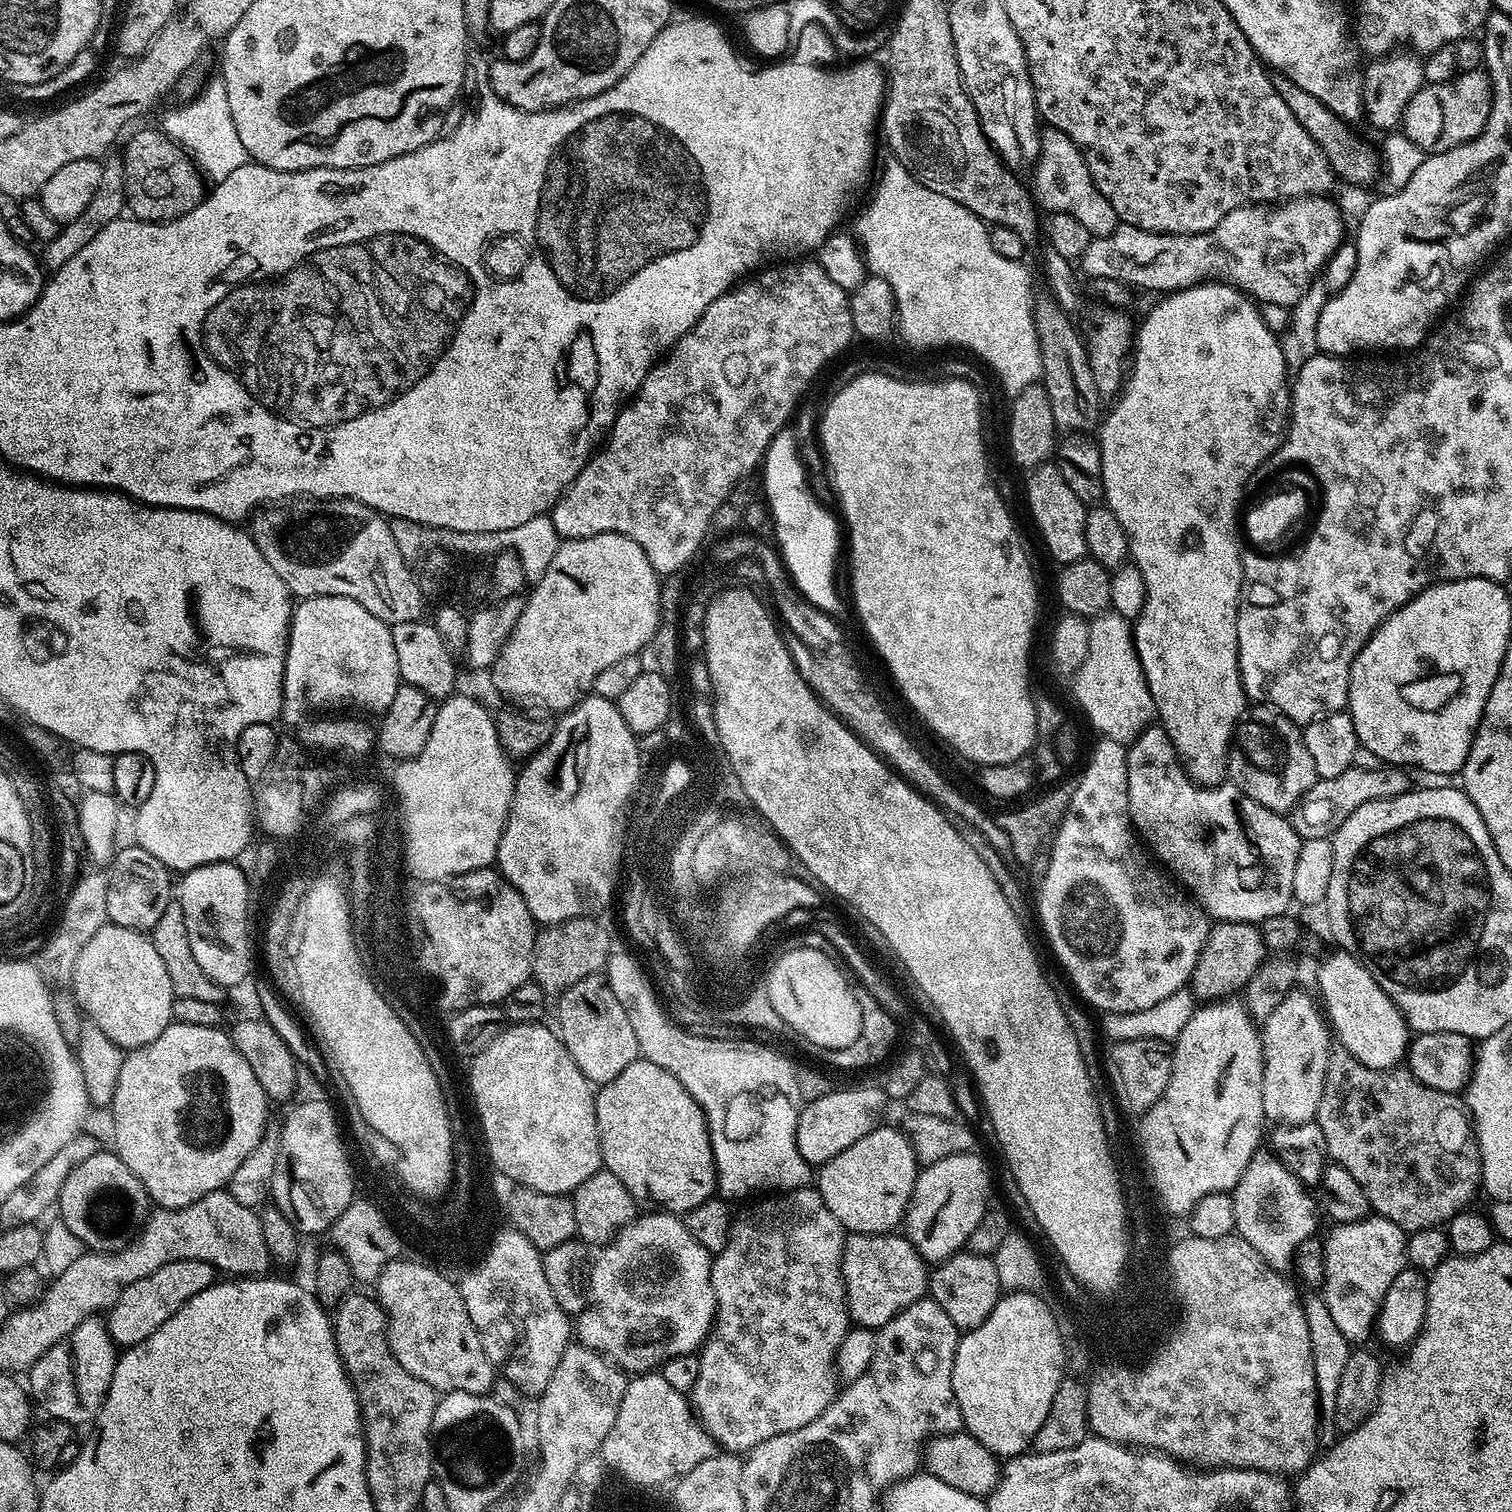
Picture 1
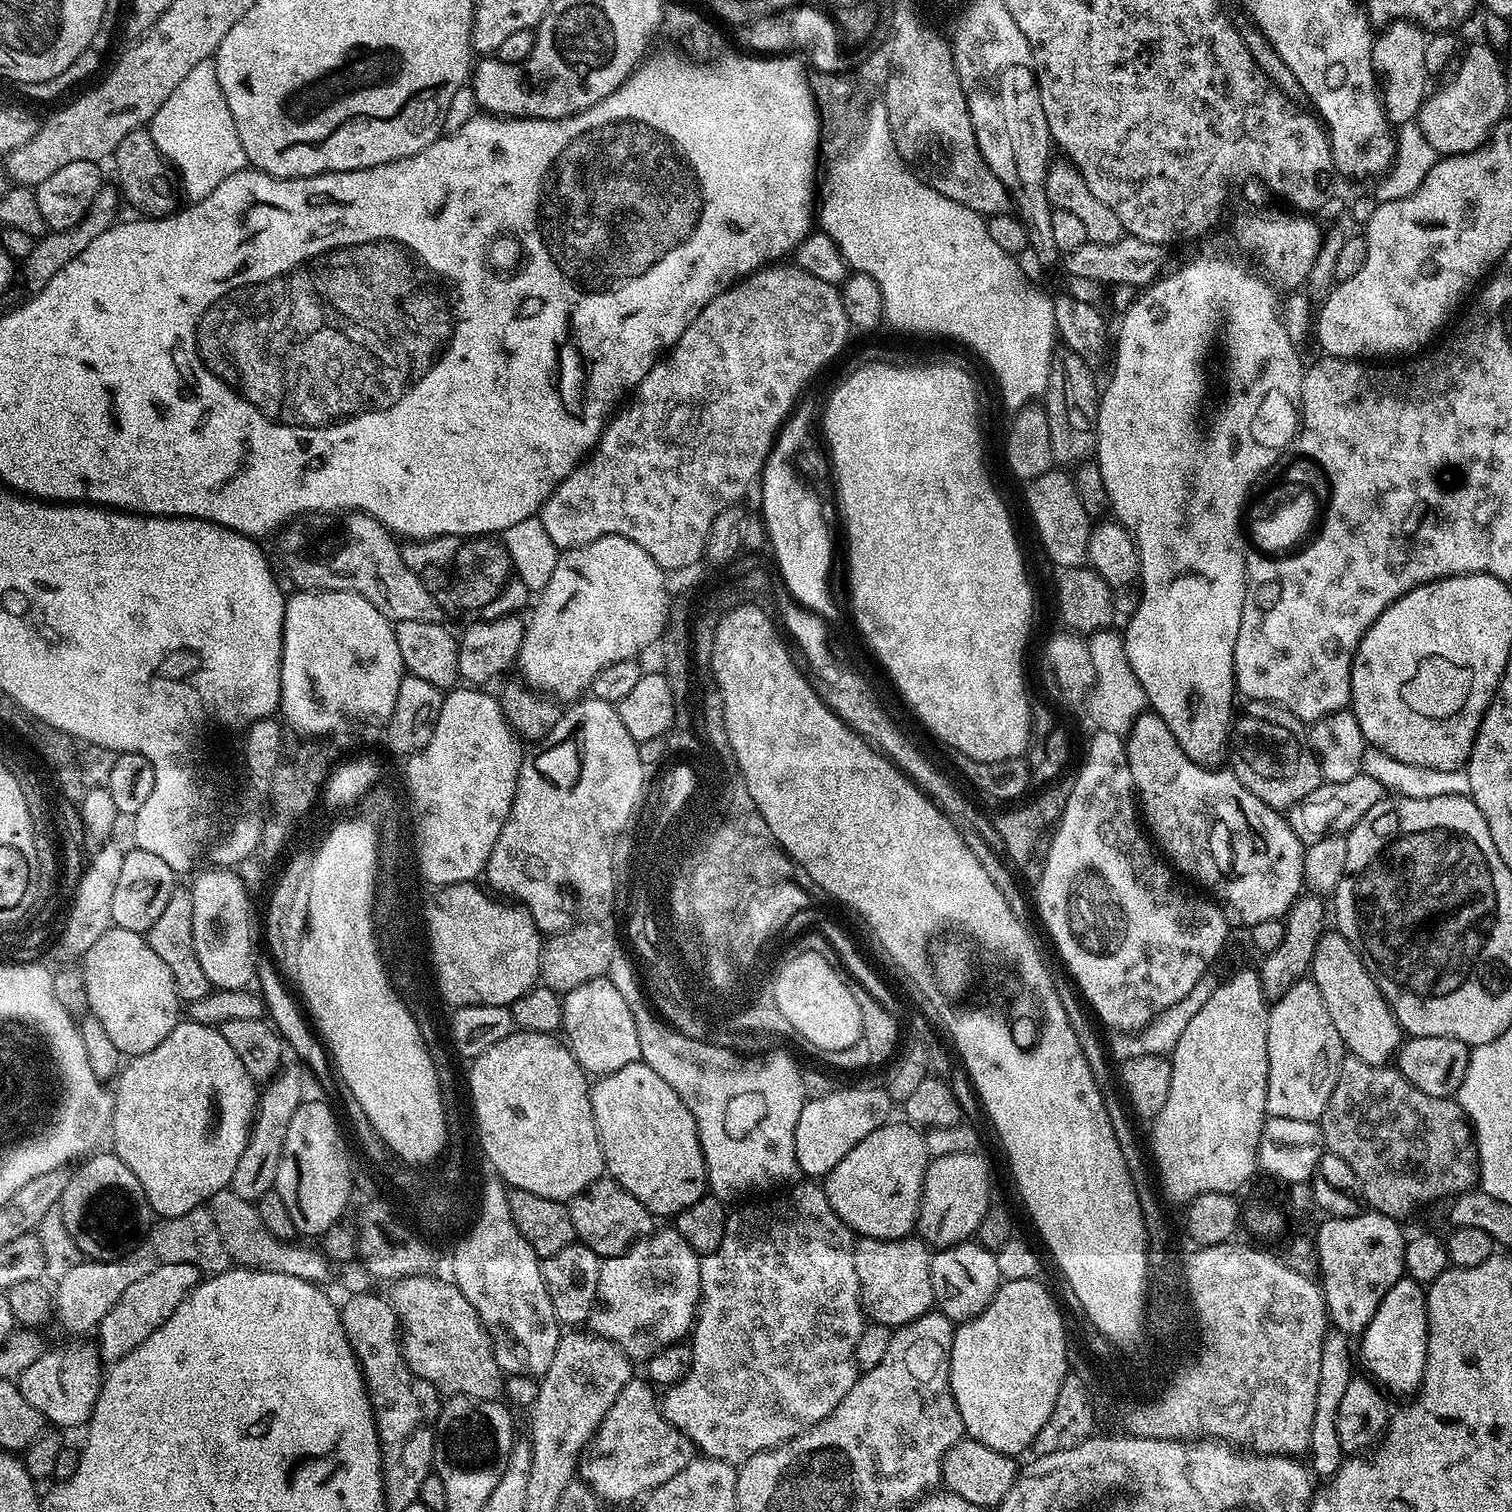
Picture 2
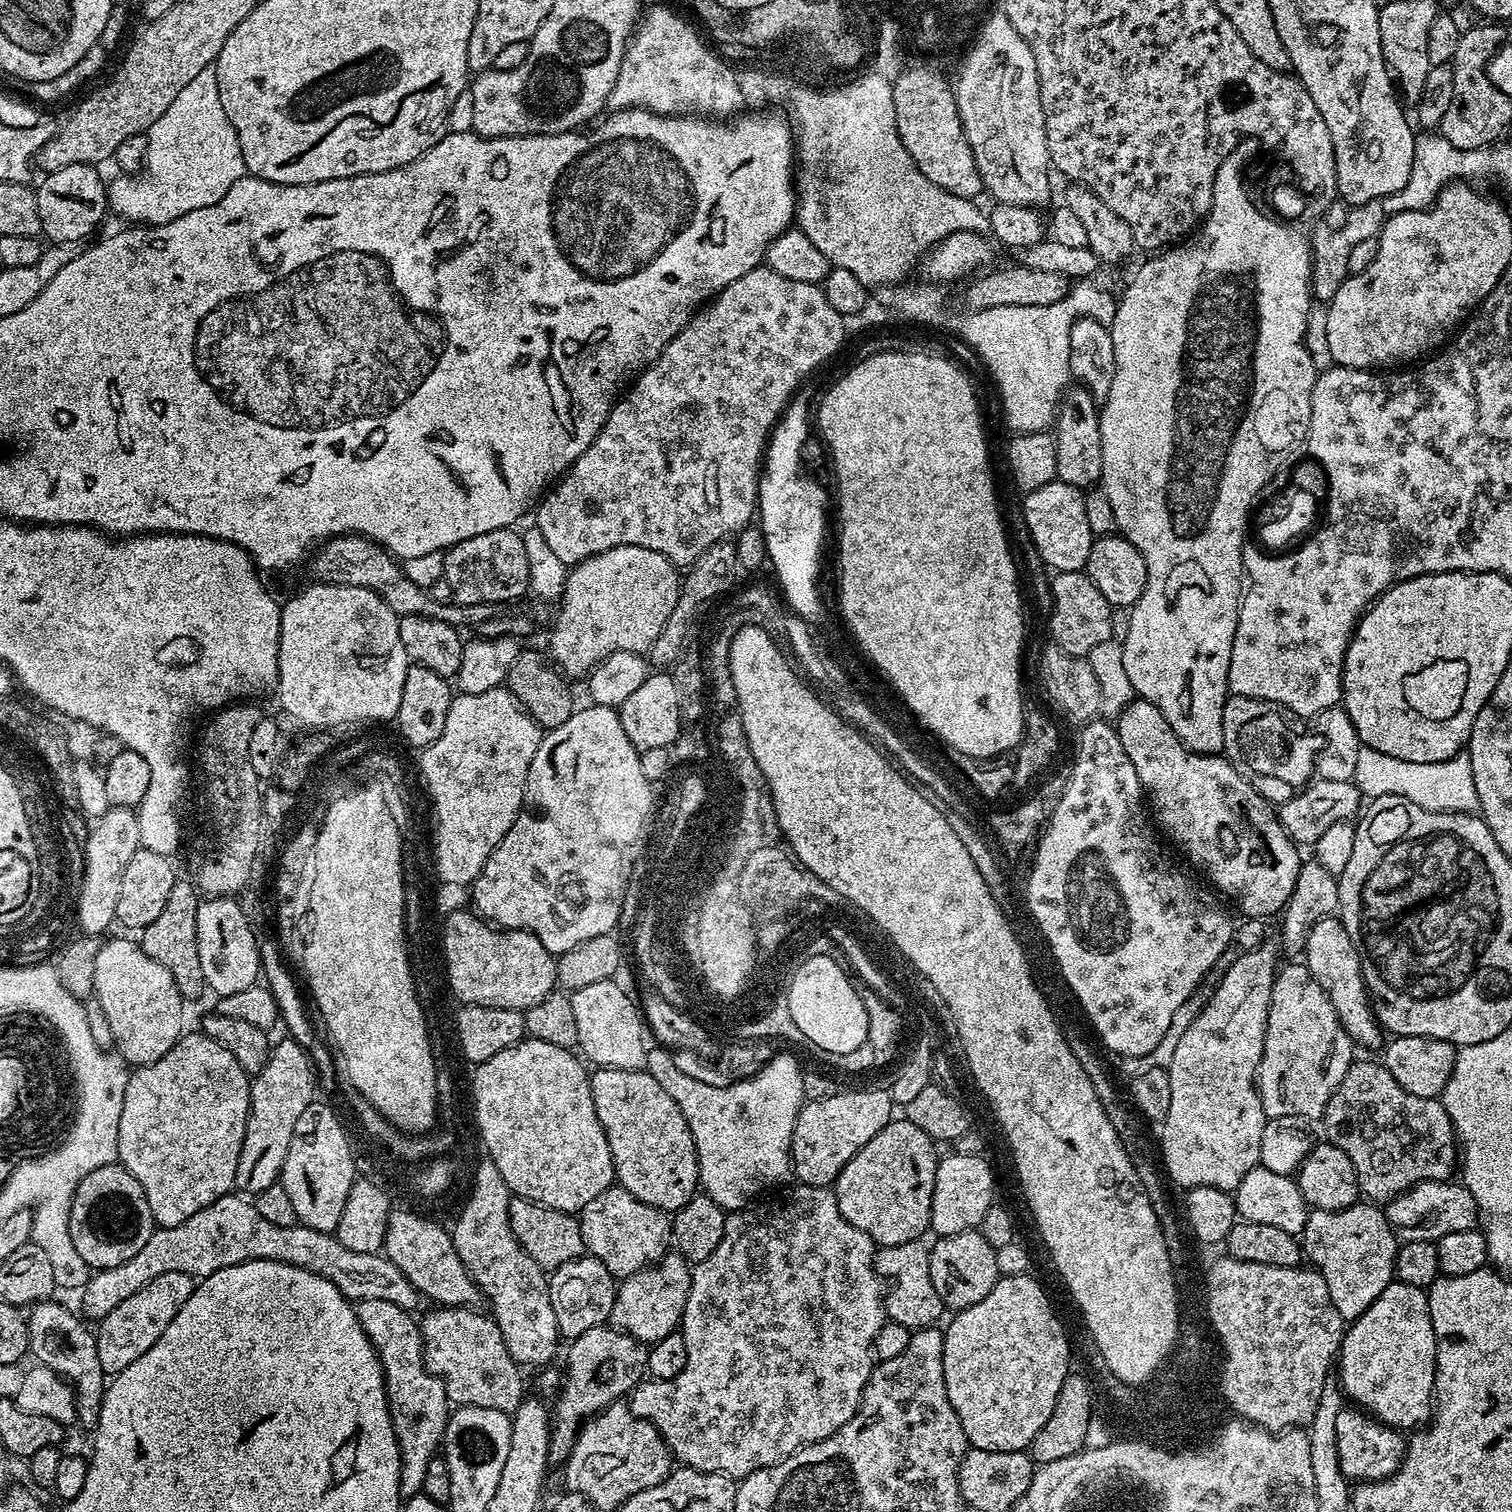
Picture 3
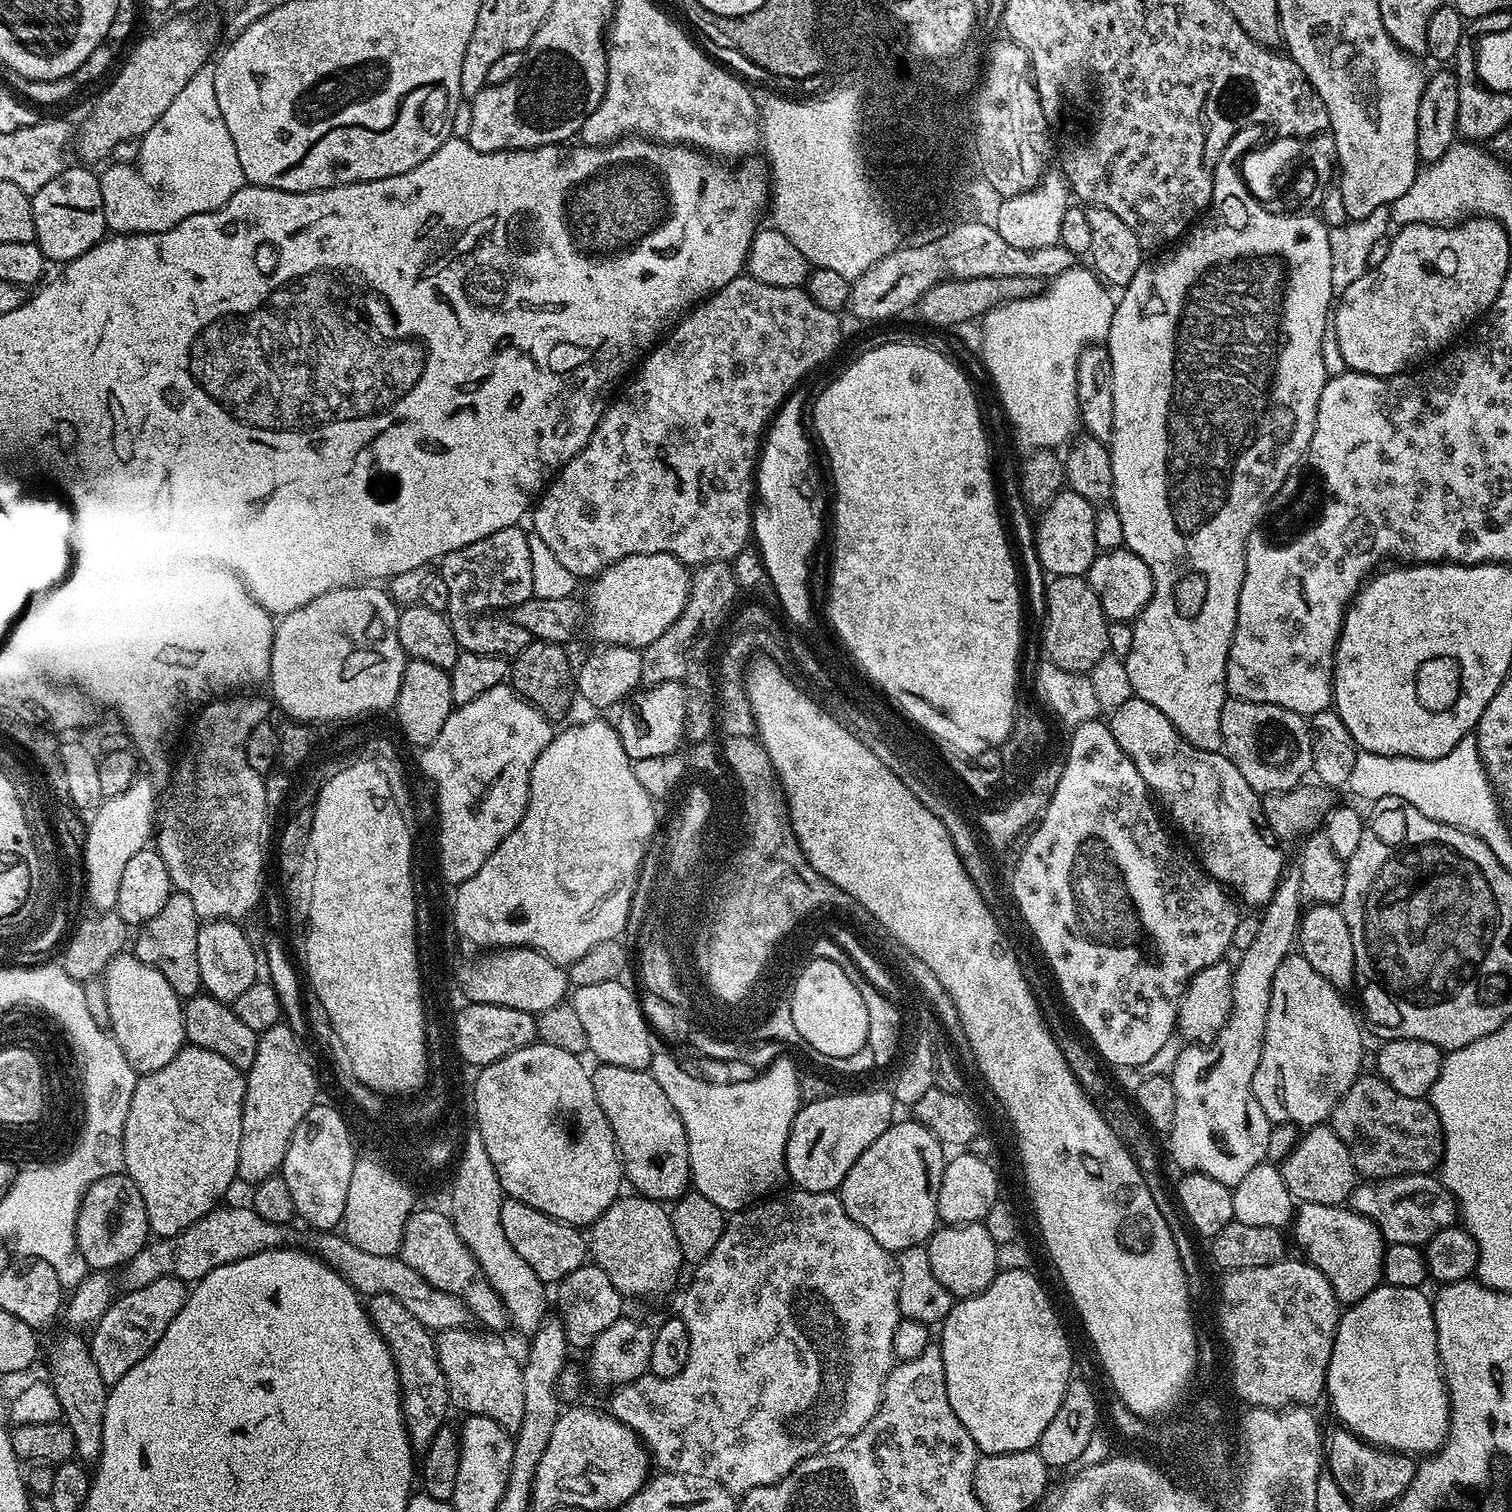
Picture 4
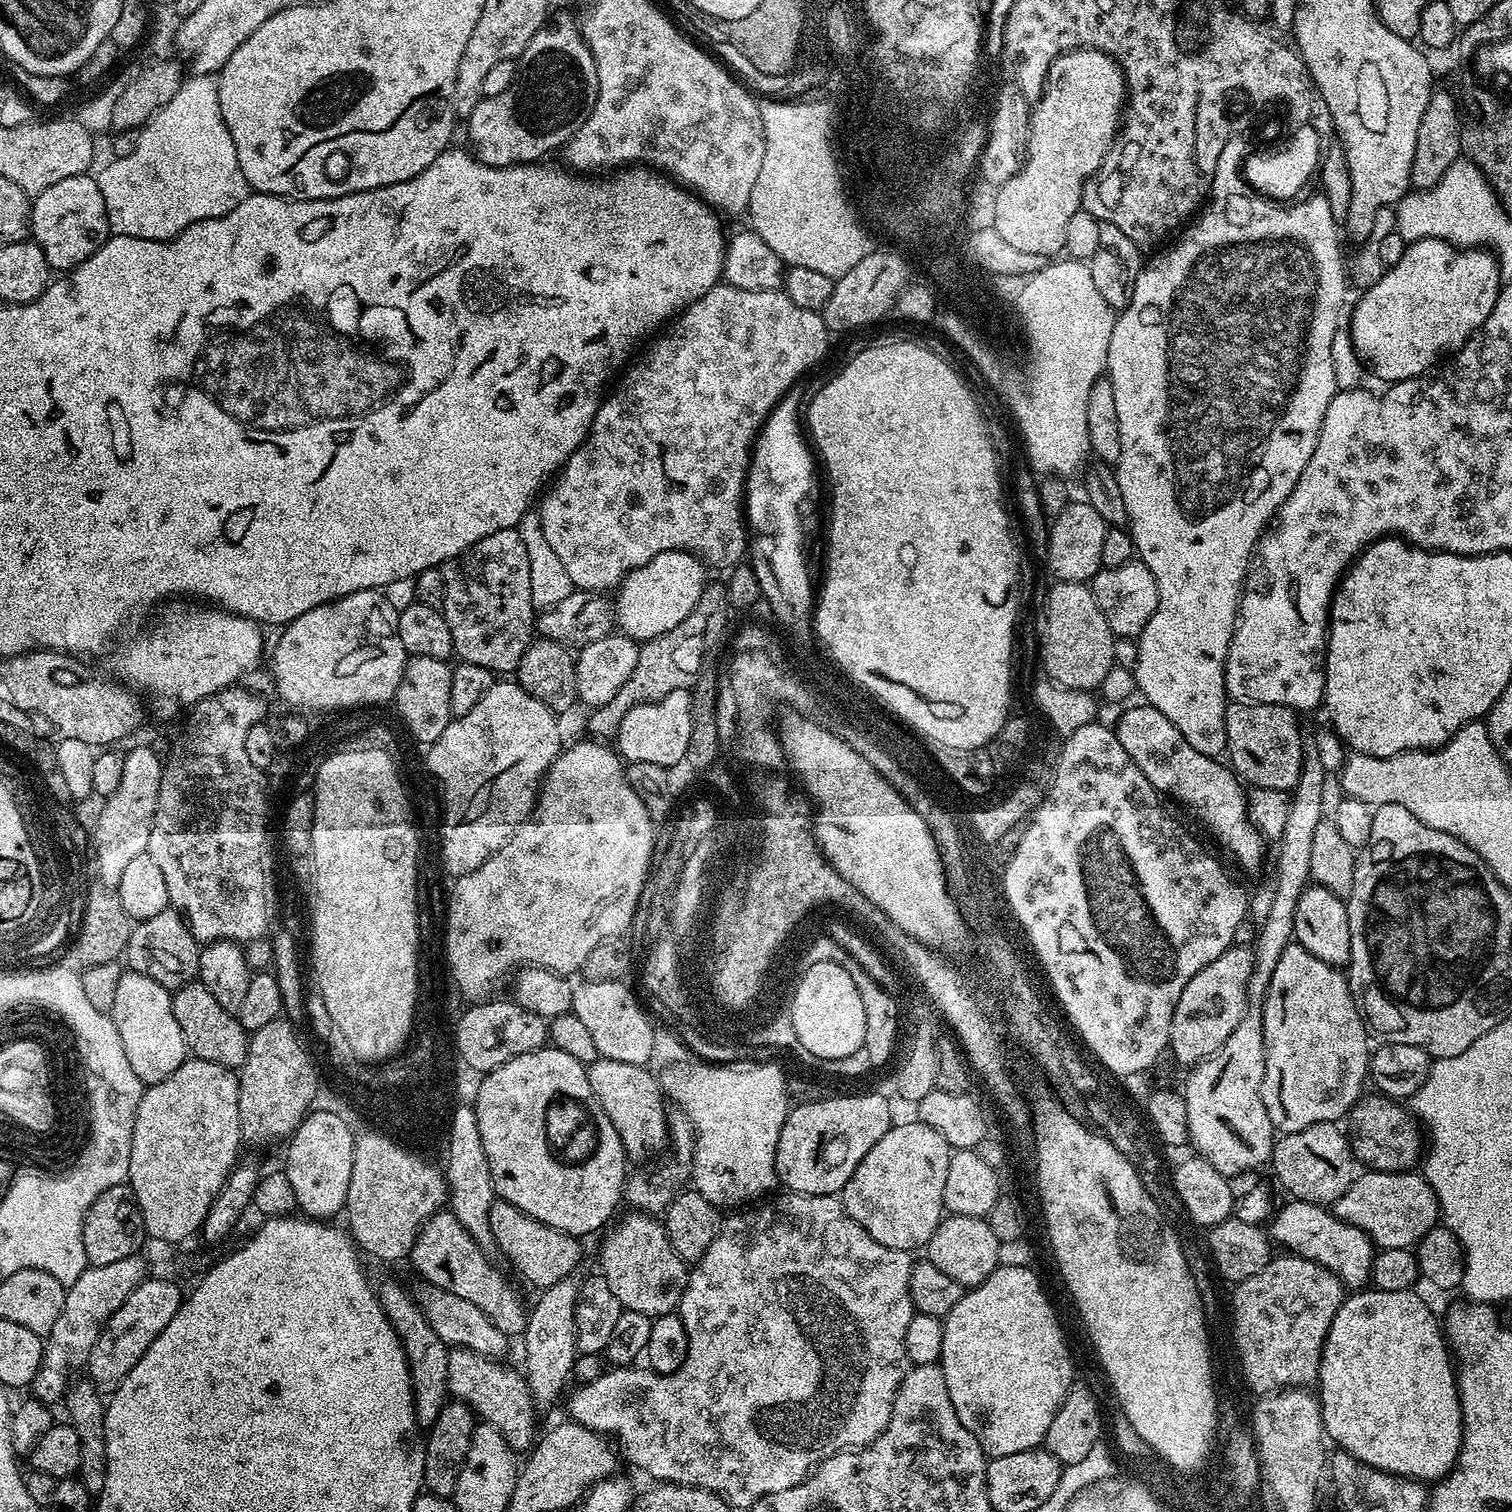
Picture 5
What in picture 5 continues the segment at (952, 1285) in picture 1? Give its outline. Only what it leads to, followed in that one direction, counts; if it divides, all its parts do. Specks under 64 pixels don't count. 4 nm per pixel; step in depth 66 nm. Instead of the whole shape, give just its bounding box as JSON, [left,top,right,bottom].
[926,1215,1000,1290]

